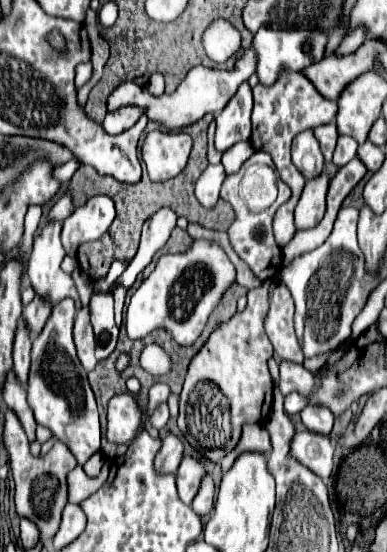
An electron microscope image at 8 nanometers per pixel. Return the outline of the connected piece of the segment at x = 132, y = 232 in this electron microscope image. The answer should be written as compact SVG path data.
M190 134L194 140L192 146L192 154L188 160L186 170L182 170L182 174L178 174L178 178L172 178L168 182L150 182L150 178L144 174L144 178L136 184L122 184L116 178L110 176L100 176L94 168L80 168L72 182L70 182L70 190L74 194L74 202L76 206L86 204L86 200L90 200L92 196L104 194L110 196L116 204L116 218L110 226L110 230L98 238L96 242L86 244L86 260L90 264L90 272L94 274L94 278L104 278L110 270L112 260L132 260L136 250L138 250L138 242L140 242L140 230L144 220L148 220L156 210L160 210L162 206L170 206L178 216L184 216L188 222L198 222L206 228L214 228L214 230L226 230L232 220L234 220L234 212L232 206L226 200L218 200L214 208L204 208L198 198L194 196L194 184L200 178L200 174L208 168L208 160L206 160L206 134Z

